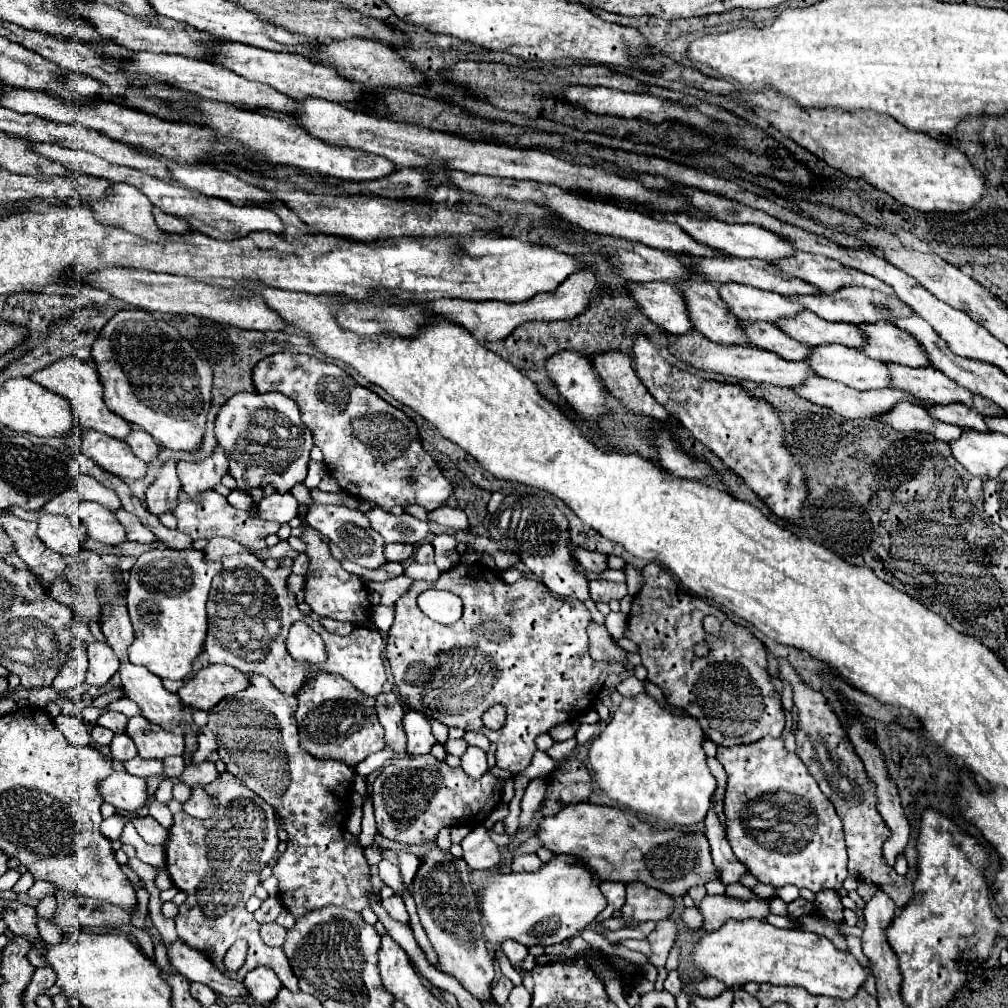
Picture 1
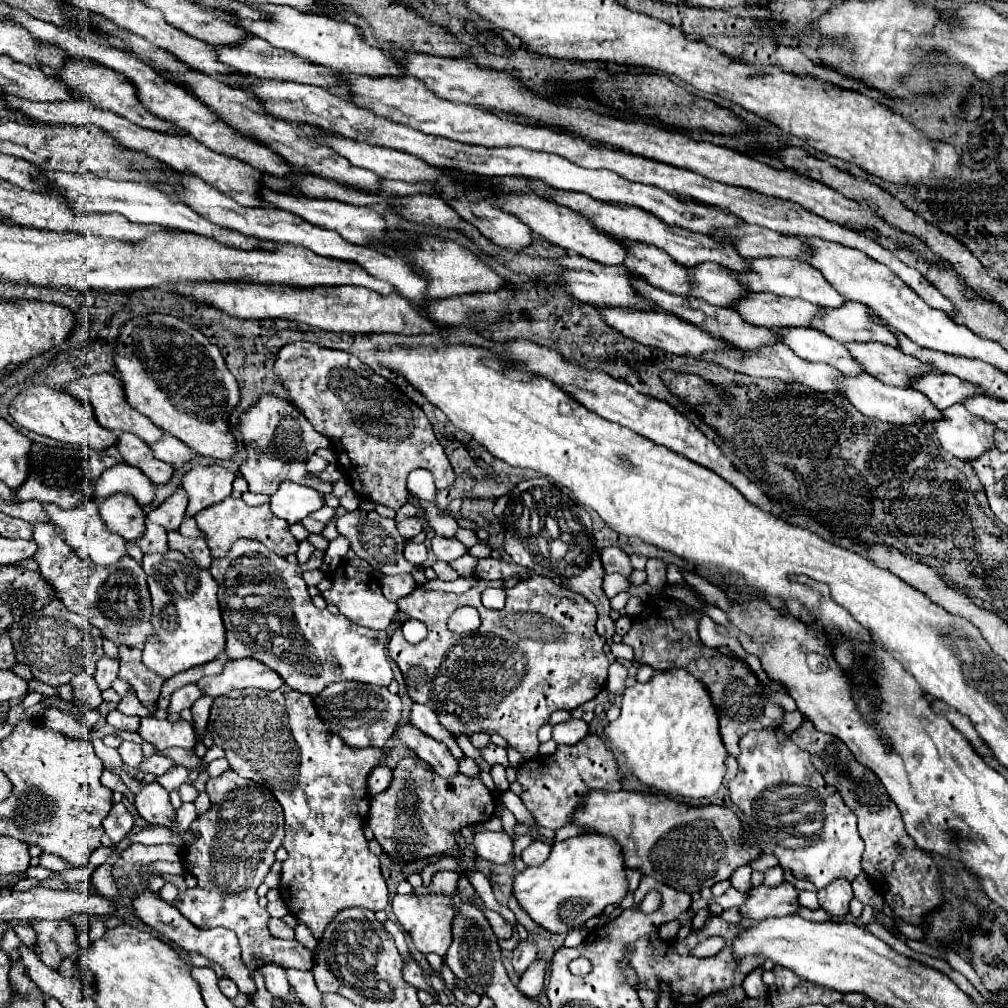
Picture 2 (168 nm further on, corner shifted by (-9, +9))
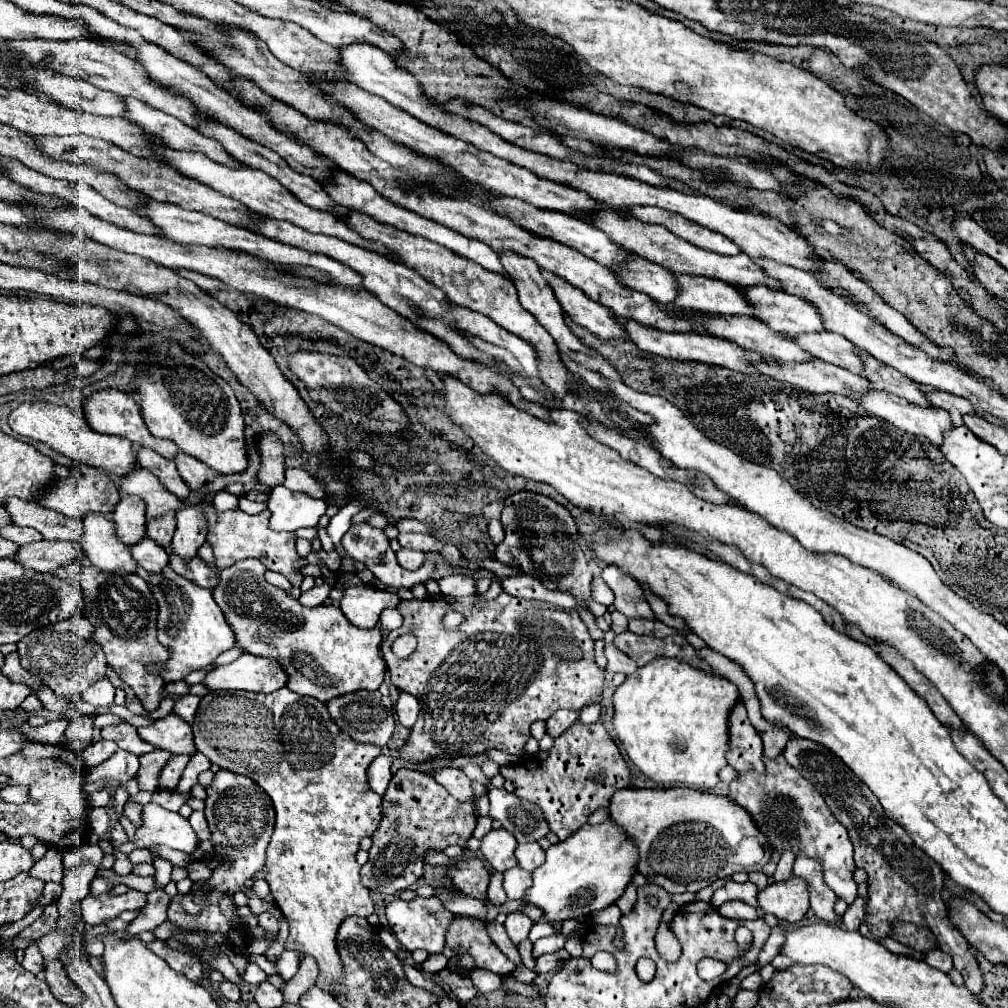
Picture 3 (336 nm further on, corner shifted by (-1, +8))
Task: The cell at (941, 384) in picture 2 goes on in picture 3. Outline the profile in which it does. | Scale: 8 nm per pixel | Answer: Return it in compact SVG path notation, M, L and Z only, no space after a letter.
M861 353L859 357L863 363L861 377L865 377L869 381L869 385L873 385L875 391L885 391L885 393L893 393L897 397L905 397L913 405L929 405L921 385L913 383L909 377L903 377L899 371L883 365L881 361L877 361L875 357L871 357L867 353Z

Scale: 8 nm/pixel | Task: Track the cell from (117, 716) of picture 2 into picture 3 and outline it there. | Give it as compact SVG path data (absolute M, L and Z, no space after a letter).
M119 723L119 725L113 725L113 727L101 729L101 739L111 739L123 751L129 751L129 753L135 753L135 755L145 755L145 753L149 753L149 751L155 749L153 745L145 743L137 735L137 729L131 723Z

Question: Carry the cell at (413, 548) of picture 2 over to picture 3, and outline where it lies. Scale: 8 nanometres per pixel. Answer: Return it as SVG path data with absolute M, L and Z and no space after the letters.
M401 549L397 553L397 561L403 569L409 569L409 571L417 571L423 561L425 561L425 555L421 551L409 551L409 549Z

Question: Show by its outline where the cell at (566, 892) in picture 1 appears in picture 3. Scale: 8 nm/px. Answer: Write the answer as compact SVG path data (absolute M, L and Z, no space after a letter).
M605 821L601 825L585 823L581 829L577 829L577 833L547 849L547 859L541 867L533 871L533 887L527 891L525 897L529 903L537 905L543 911L549 923L561 923L565 919L591 915L593 911L601 911L615 903L623 895L625 887L631 883L635 873L637 873L637 847L633 845L633 841L629 841L629 837L625 837L625 833L621 833L621 829L617 829L611 821Z

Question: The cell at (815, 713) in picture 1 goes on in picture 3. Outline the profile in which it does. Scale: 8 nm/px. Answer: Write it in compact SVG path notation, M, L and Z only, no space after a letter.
M791 737L783 755L793 769L797 769L807 781L813 781L815 789L823 795L831 813L847 827L849 839L855 847L855 867L865 869L869 875L869 913L865 919L869 931L875 937L883 939L889 935L889 923L895 919L929 927L935 933L939 949L953 957L955 969L963 975L969 991L981 995L983 973L965 937L951 925L947 917L947 905L941 897L945 877L943 869L919 847L915 847L907 831L885 815L879 799L869 791L869 787L861 783L853 775L853 771L845 767L843 761L835 757L829 749L807 739Z

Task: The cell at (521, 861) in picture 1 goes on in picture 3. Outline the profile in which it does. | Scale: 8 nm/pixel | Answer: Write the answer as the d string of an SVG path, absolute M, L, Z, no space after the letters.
M525 843L517 847L515 857L519 861L519 867L525 871L535 871L545 861L545 851L539 847L539 843Z

